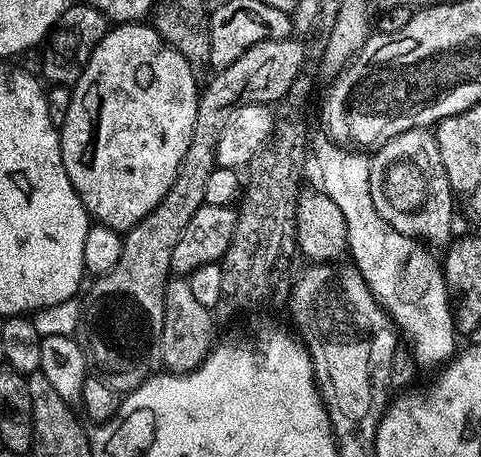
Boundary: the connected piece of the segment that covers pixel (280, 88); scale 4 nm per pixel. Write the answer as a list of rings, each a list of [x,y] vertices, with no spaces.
[[[286,39],[283,41],[260,41],[255,43],[255,47],[251,47],[243,55],[239,55],[239,59],[235,59],[235,63],[231,63],[231,67],[226,69],[218,69],[212,75],[209,86],[200,90],[197,98],[197,110],[195,111],[195,127],[191,131],[191,147],[187,147],[187,155],[183,155],[181,166],[179,167],[179,175],[175,175],[175,183],[171,183],[171,191],[167,191],[167,195],[163,195],[163,199],[155,207],[155,211],[151,211],[139,224],[133,229],[128,230],[123,237],[123,255],[119,255],[119,263],[115,263],[115,267],[111,267],[111,271],[107,271],[102,277],[96,278],[89,289],[89,294],[83,297],[81,306],[81,323],[79,326],[79,342],[82,351],[85,352],[85,359],[88,368],[103,383],[107,383],[107,387],[111,387],[119,395],[128,395],[133,390],[139,388],[147,378],[154,376],[158,372],[161,365],[161,336],[163,335],[163,315],[165,314],[165,286],[171,280],[171,255],[175,251],[175,243],[179,243],[181,233],[187,227],[187,223],[191,223],[191,215],[195,215],[195,211],[199,211],[199,207],[205,202],[205,194],[207,188],[207,179],[210,179],[211,173],[217,165],[217,148],[219,147],[219,135],[223,131],[223,127],[229,122],[229,116],[233,114],[239,107],[247,107],[248,105],[264,105],[266,103],[278,103],[287,95],[290,90],[291,83],[295,80],[295,75],[306,66],[306,56],[304,47],[300,40]]]

